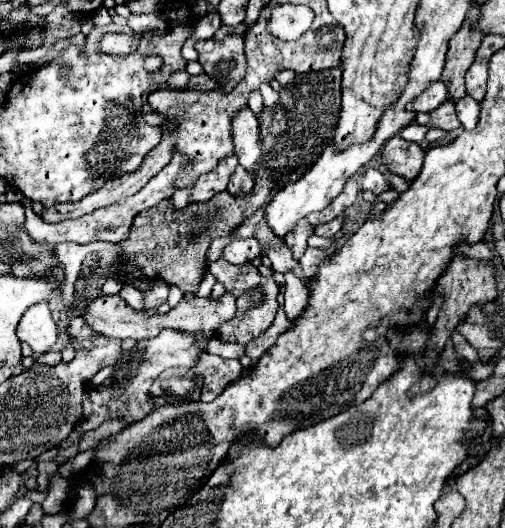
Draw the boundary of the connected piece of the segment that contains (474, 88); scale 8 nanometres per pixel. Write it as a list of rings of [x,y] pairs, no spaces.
[[[476,58],[466,72],[466,92],[478,102],[482,102],[486,92],[486,76],[488,76],[488,62]]]

